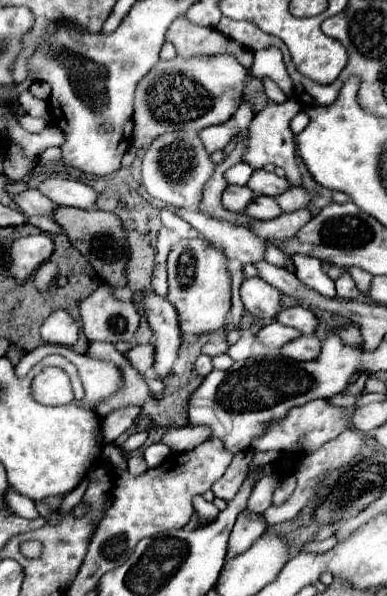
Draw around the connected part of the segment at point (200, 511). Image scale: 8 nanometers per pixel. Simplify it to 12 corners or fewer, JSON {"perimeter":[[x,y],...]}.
{"perimeter":[[203,496],[193,500],[197,516],[209,522],[217,518],[219,510]]}

